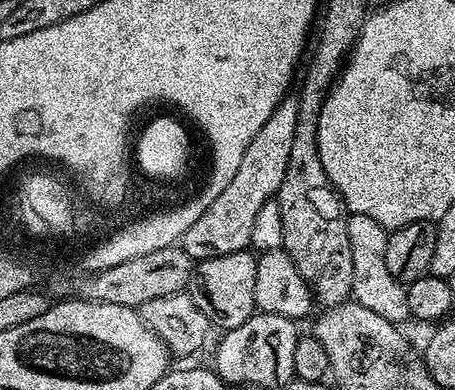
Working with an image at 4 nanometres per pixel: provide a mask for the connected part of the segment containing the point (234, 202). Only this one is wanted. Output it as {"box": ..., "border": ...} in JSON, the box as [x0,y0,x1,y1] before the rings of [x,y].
{"box":[181,96,298,263],"border":[[[287,96],[281,104],[268,116],[268,120],[260,127],[260,132],[252,136],[252,144],[248,144],[244,156],[240,159],[240,168],[236,168],[236,176],[208,204],[204,216],[184,232],[181,248],[195,263],[208,260],[212,256],[228,256],[232,252],[240,252],[250,246],[252,223],[260,208],[277,195],[280,184],[284,180],[284,172],[288,168],[288,156],[292,156],[292,136],[296,134],[298,123],[297,97]]]}

